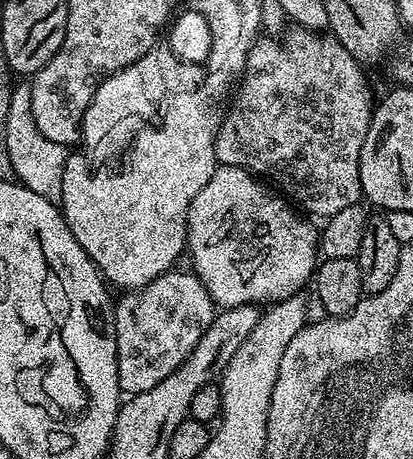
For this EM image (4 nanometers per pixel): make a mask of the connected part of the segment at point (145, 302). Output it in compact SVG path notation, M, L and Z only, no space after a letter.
M179 269L157 276L141 290L120 293L114 303L119 389L124 395L149 392L161 384L197 348L197 340L205 336L215 319L217 307L205 284L194 272Z

